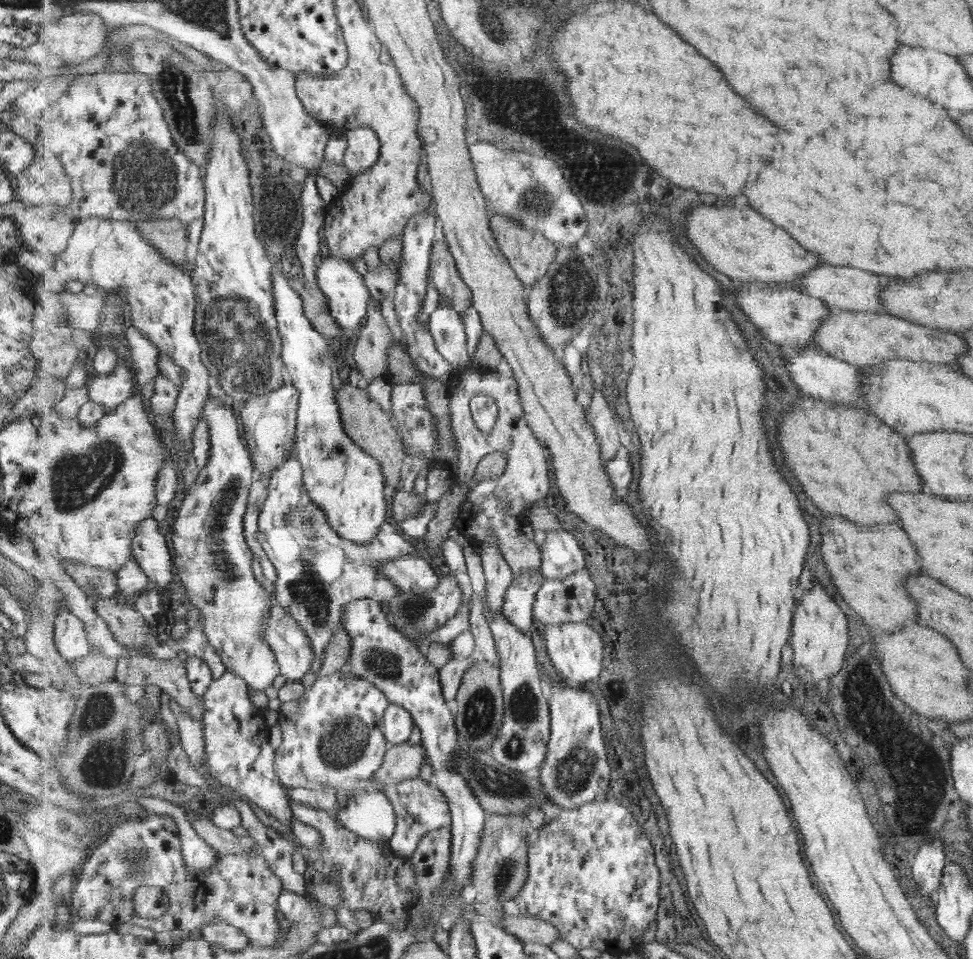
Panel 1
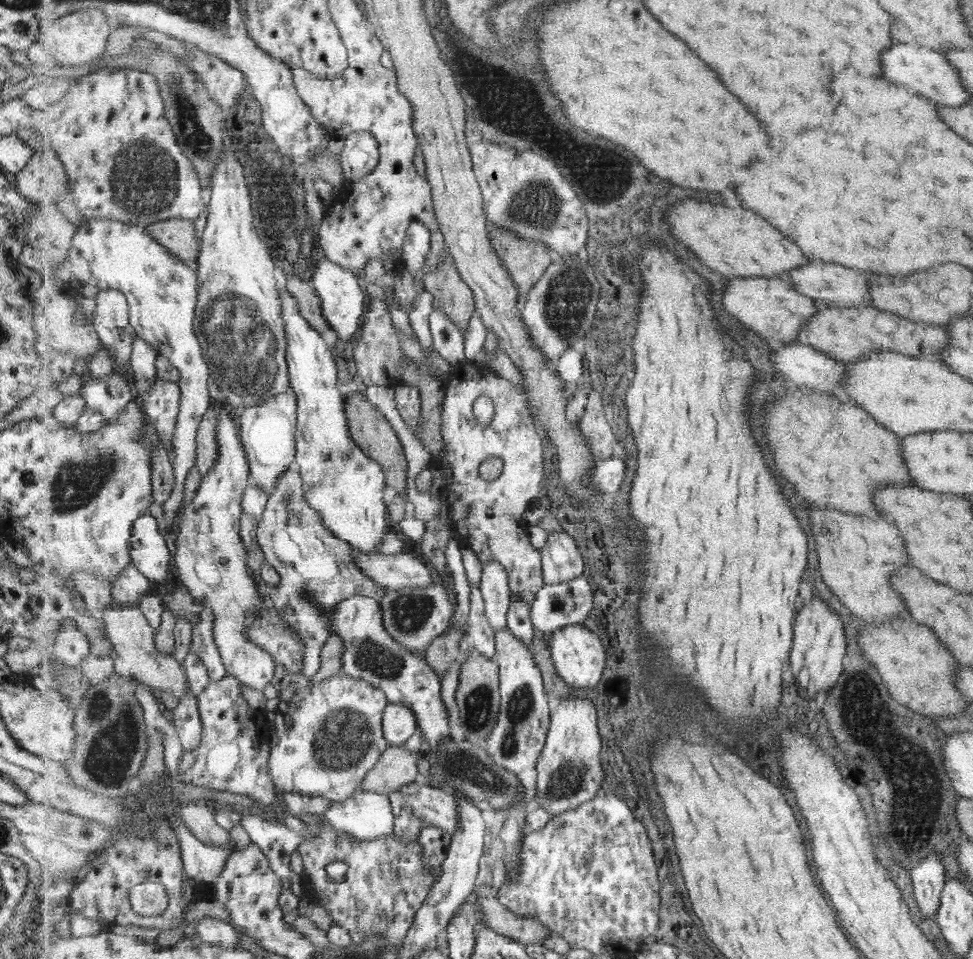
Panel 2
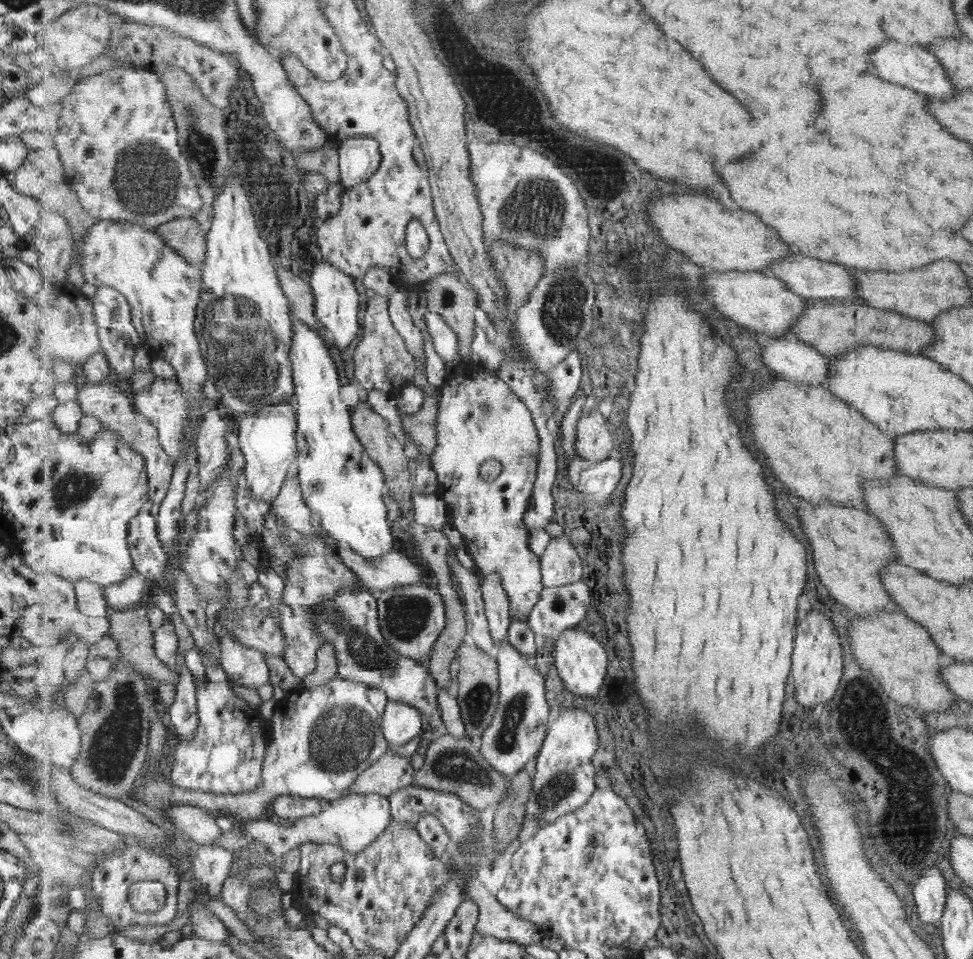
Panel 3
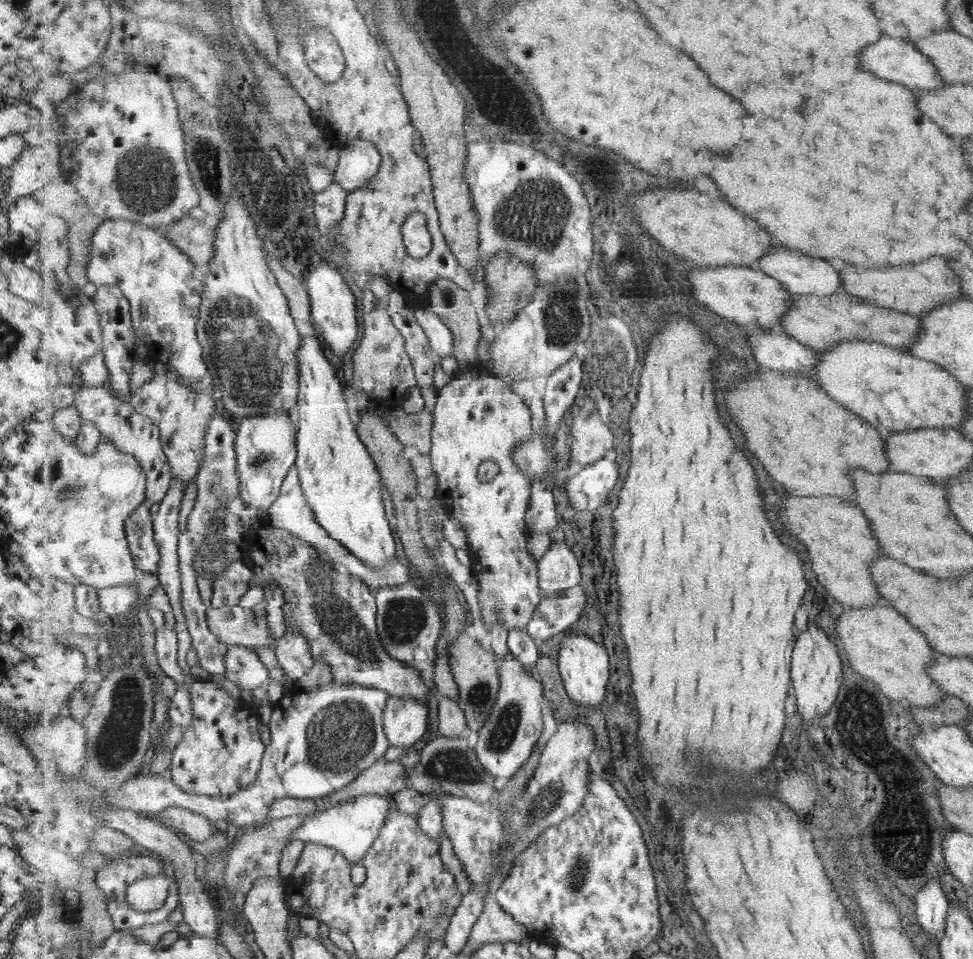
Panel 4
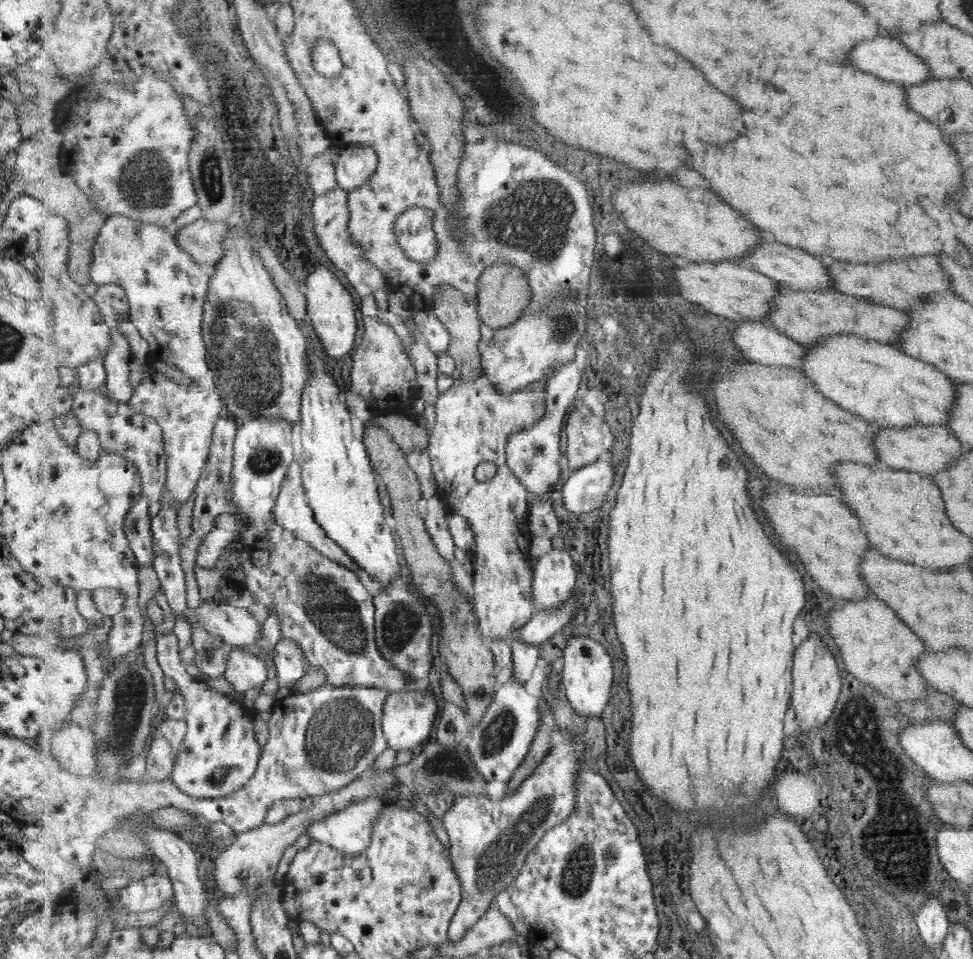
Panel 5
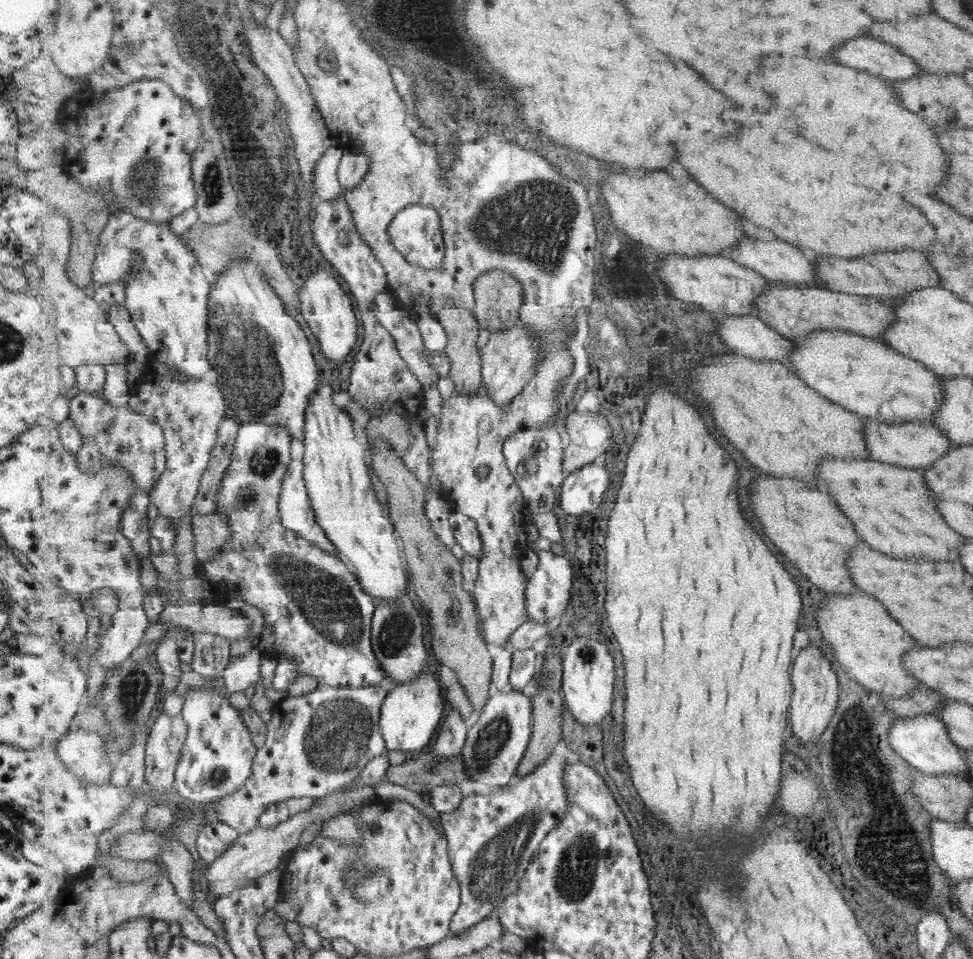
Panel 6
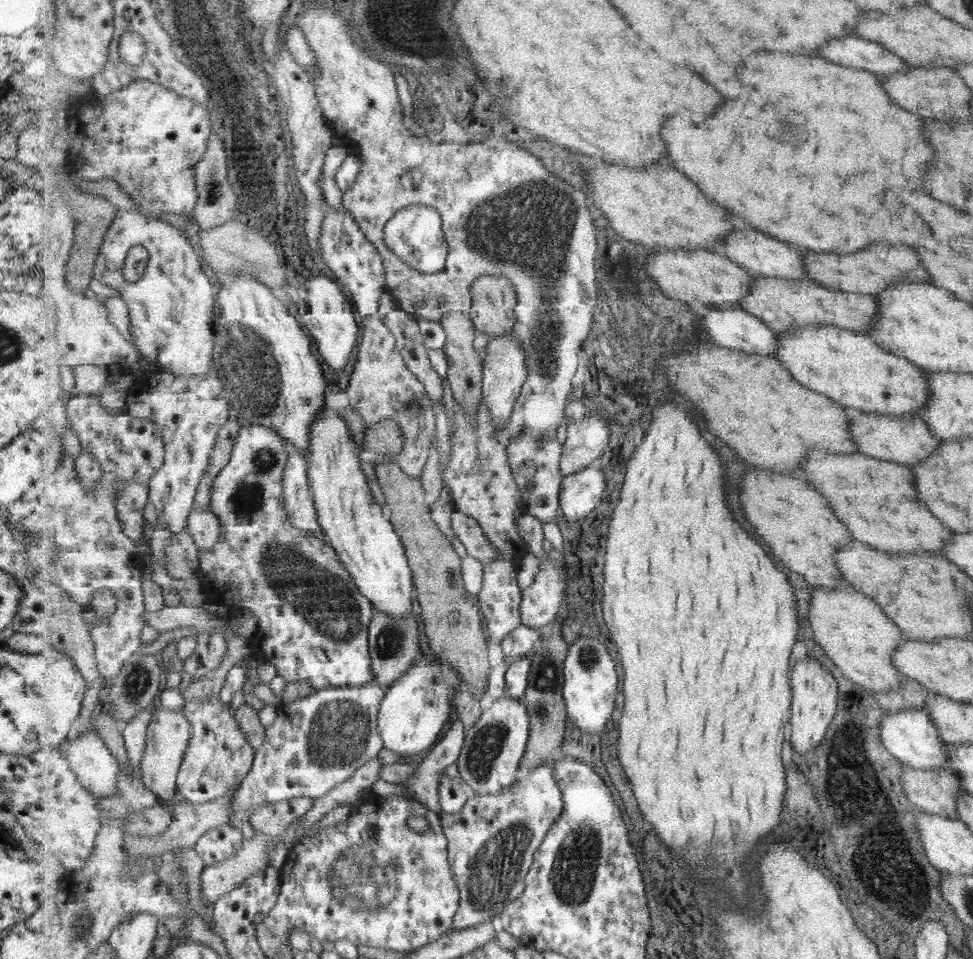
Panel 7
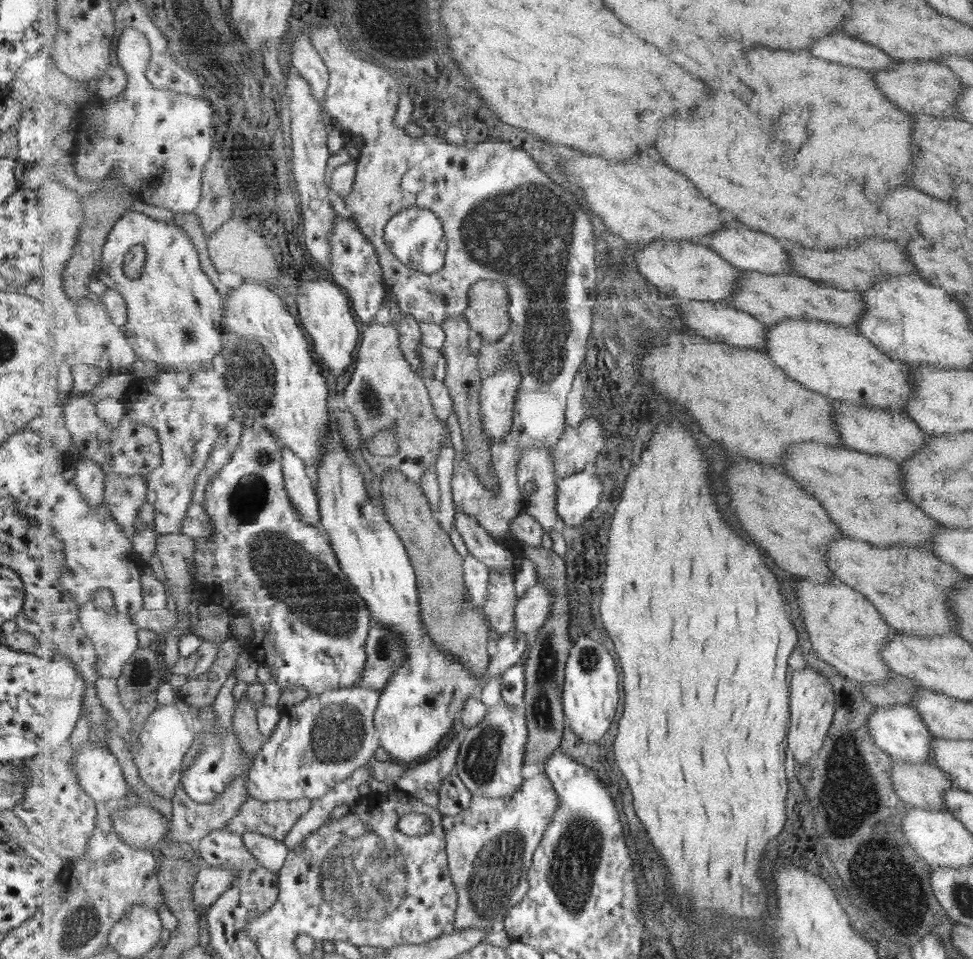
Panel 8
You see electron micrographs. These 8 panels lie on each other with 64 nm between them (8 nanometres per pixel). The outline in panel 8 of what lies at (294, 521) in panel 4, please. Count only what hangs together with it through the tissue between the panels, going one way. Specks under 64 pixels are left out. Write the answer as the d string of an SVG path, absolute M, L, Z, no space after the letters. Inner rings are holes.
M283 447L282 454L285 487L289 497L301 514L301 521L315 526L317 520L320 520L320 503L313 488L313 480L309 478L307 468L303 464L304 460L289 448Z

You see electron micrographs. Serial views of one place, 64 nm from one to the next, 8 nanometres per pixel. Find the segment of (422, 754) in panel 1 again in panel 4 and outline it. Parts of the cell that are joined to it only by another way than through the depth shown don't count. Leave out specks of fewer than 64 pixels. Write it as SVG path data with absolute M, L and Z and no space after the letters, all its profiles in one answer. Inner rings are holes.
M381 758L375 765L364 770L351 784L337 792L337 795L329 795L322 801L316 802L308 811L293 814L291 816L268 821L261 826L257 826L253 832L245 833L234 843L231 851L227 853L225 861L225 889L227 892L237 892L239 895L246 895L252 888L254 882L263 877L275 877L279 874L279 862L283 856L283 850L289 844L289 838L295 830L300 829L306 822L307 818L316 816L318 813L331 810L336 801L344 802L353 800L363 795L381 795L391 798L397 792L407 788L409 780L408 769L400 764L399 760L387 761Z

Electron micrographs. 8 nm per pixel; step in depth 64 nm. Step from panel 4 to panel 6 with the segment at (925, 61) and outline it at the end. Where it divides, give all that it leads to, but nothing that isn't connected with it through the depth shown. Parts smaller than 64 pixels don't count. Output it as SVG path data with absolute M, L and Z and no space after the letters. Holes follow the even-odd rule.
M855 38L853 42L839 46L837 54L833 56L839 60L839 64L867 70L889 82L917 77L922 72L913 58L875 38Z

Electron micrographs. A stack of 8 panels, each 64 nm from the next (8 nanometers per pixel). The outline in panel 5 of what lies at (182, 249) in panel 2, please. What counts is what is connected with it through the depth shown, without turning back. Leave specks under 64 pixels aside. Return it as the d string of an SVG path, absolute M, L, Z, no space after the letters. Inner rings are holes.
M201 216L178 228L173 235L185 252L189 252L197 262L209 266L213 271L221 258L226 256L223 242L231 228L233 226L229 226L226 221L215 222Z

